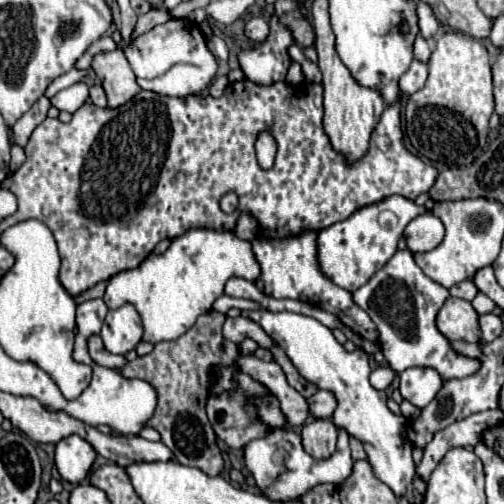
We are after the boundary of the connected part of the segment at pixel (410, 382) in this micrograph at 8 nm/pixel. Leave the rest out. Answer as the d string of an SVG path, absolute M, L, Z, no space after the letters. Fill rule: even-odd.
M408 368L400 374L400 394L414 406L424 408L434 400L436 392L442 388L442 378L432 368Z

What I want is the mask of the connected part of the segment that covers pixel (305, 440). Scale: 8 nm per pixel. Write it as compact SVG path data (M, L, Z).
M330 418L306 422L302 428L302 446L304 450L314 458L326 458L332 456L336 450L336 438L338 428L332 424Z

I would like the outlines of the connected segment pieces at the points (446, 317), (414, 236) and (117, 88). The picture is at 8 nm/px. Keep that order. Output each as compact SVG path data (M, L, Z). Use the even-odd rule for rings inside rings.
M448 298L438 312L436 324L450 342L476 342L484 346L478 326L478 312L468 300Z
M432 212L416 216L404 228L404 240L408 244L408 250L414 254L436 248L442 242L442 236L444 236L444 224Z
M122 48L98 54L98 62L94 70L96 76L102 80L110 108L124 104L126 100L134 98L140 92L140 86L136 84L136 76Z

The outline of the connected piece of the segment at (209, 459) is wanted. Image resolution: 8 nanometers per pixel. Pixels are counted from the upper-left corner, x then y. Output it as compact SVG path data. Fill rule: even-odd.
M210 310L202 314L196 320L196 326L178 340L158 342L150 354L138 356L122 368L126 378L142 378L158 392L158 406L154 416L148 420L148 426L160 432L162 442L174 452L178 462L200 468L208 476L218 476L224 468L224 460L206 416L206 400L220 368L234 366L238 360L238 346L222 336L224 320L224 314Z

